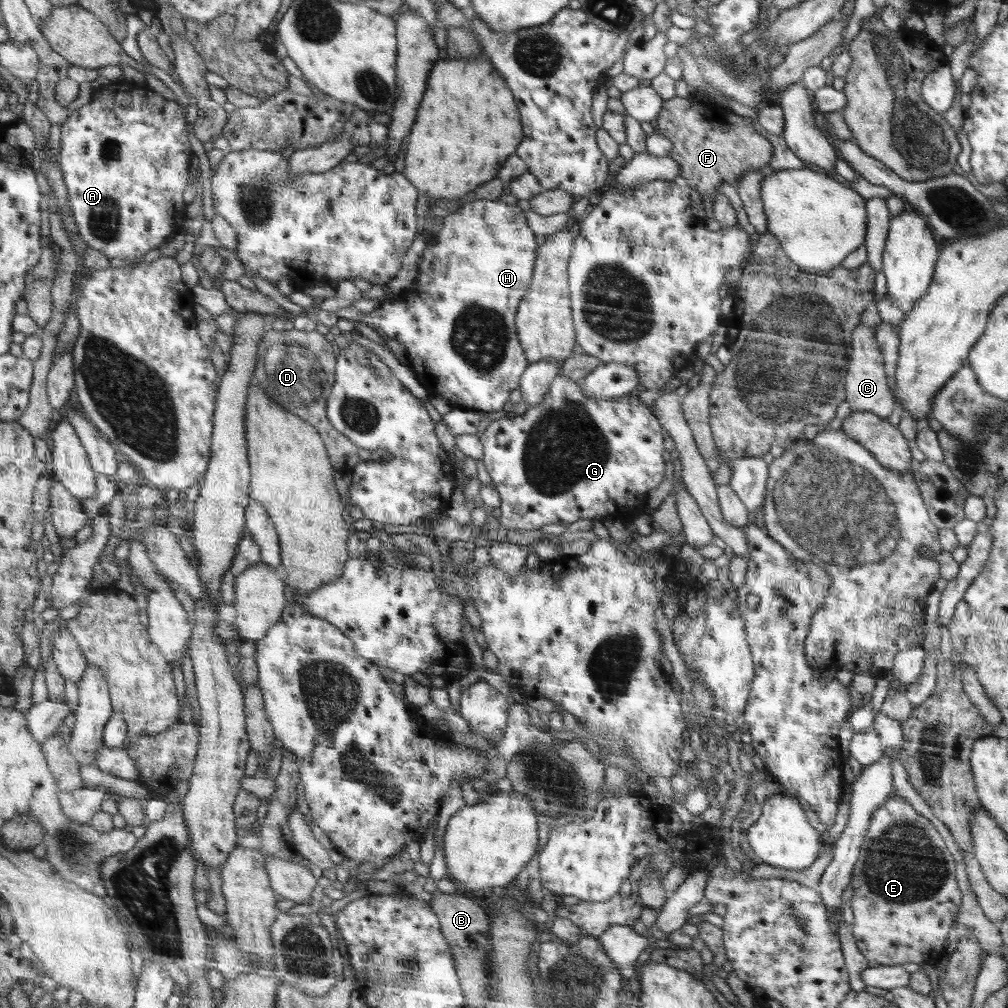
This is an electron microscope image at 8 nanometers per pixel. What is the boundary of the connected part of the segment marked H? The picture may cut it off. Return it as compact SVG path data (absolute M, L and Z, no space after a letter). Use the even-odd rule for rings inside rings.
M476 199L449 217L436 238L434 244L427 244L420 257L416 286L410 288L420 304L408 308L404 295L381 303L372 312L360 312L349 306L336 313L340 318L358 320L373 329L383 330L386 336L398 340L406 348L410 370L430 395L442 396L453 408L485 413L500 410L510 392L521 386L524 368L528 366L514 330L514 314L532 278L538 250L536 236L528 228L520 204L511 206L498 199Z

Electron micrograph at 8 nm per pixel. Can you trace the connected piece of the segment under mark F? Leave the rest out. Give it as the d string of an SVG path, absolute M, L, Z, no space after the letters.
M672 98L664 103L661 115L653 122L656 132L667 137L673 145L670 157L680 164L680 178L700 194L708 194L712 201L720 194L720 184L742 180L746 172L758 170L768 164L774 154L770 142L755 129L749 116L737 116L730 109L713 104L703 104L692 98Z

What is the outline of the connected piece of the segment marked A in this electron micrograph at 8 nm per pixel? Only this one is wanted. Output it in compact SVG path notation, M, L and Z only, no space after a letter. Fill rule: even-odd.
M110 83L95 90L91 102L84 105L80 110L74 111L70 120L61 128L61 132L63 136L60 163L62 164L62 170L64 170L68 192L70 192L69 202L76 222L78 222L80 234L90 244L90 247L104 252L111 259L130 261L141 258L144 254L164 246L168 242L168 238L172 238L174 234L185 232L188 206L184 202L184 190L190 184L190 177L192 176L190 162L192 162L192 156L195 156L194 150L192 150L192 142L190 142L190 132L188 132L188 110L186 107L184 108L176 100L168 100L162 94L156 94L156 92L148 90L148 88L114 90L114 84Z

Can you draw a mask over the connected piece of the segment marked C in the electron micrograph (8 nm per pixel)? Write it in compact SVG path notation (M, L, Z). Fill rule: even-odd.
M874 304L868 308L862 322L852 332L845 401L850 405L851 412L873 412L876 416L886 419L892 414L896 400L886 376L884 354L877 342L877 328L881 324L878 306Z

